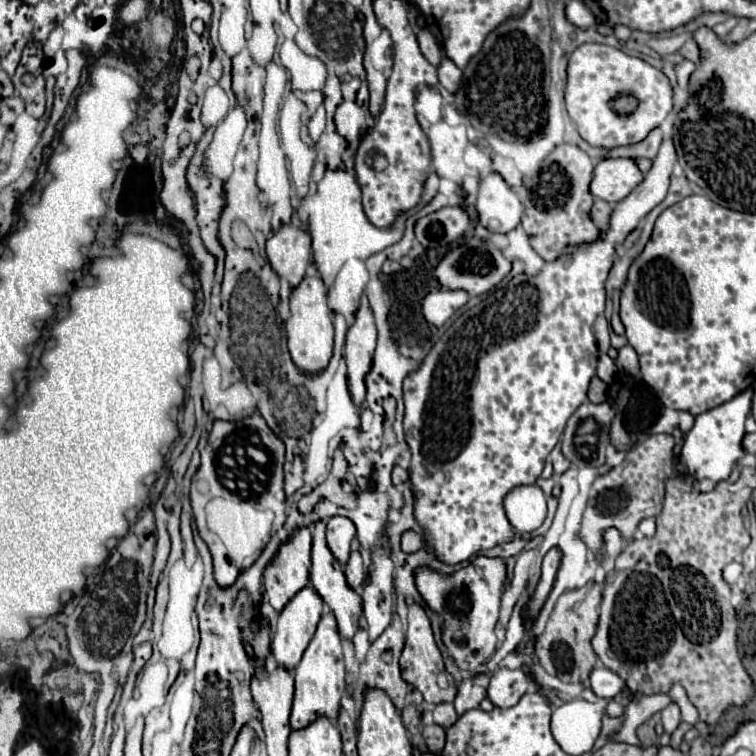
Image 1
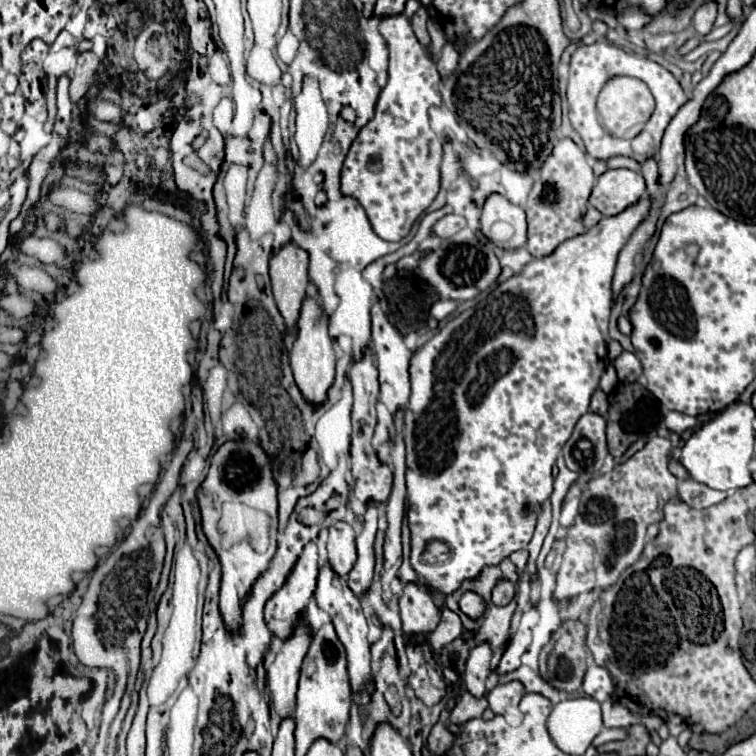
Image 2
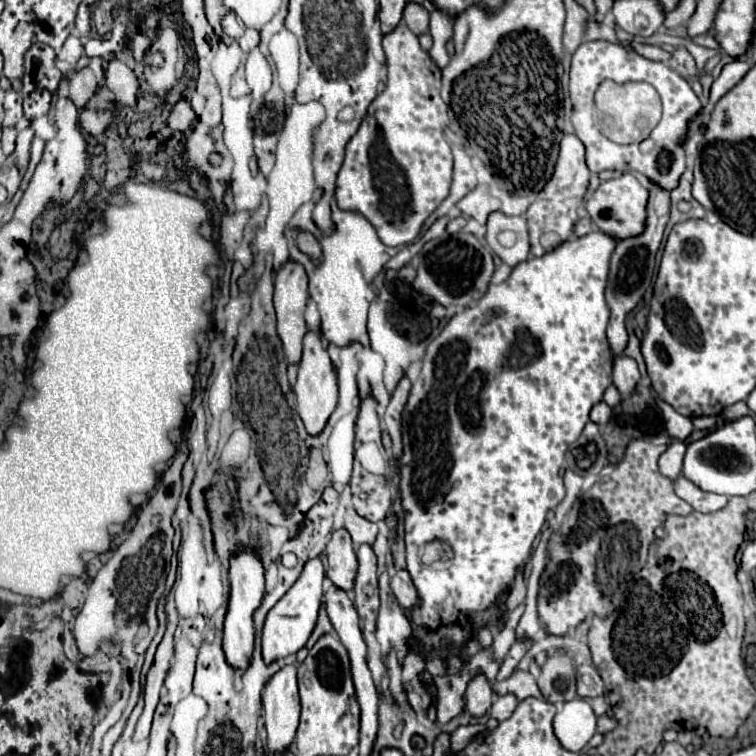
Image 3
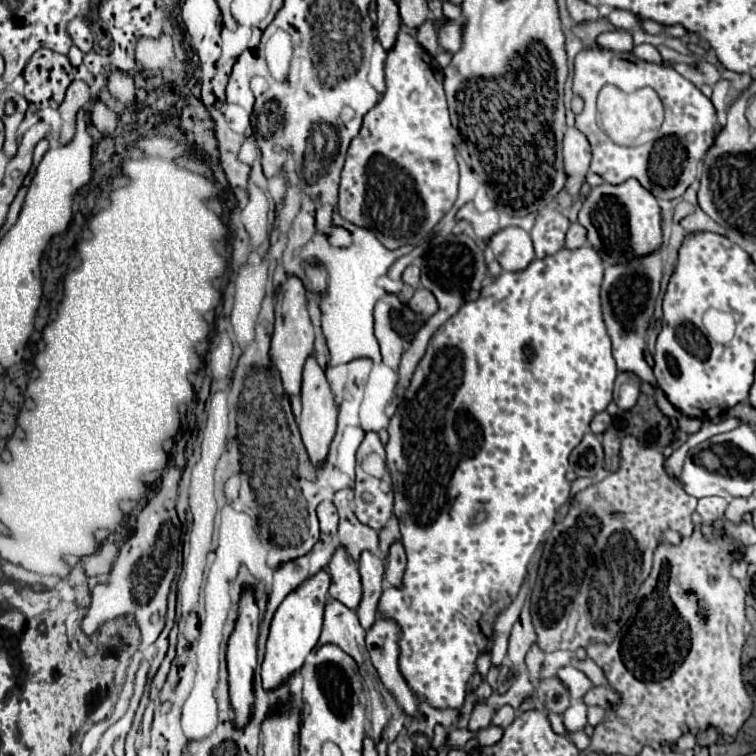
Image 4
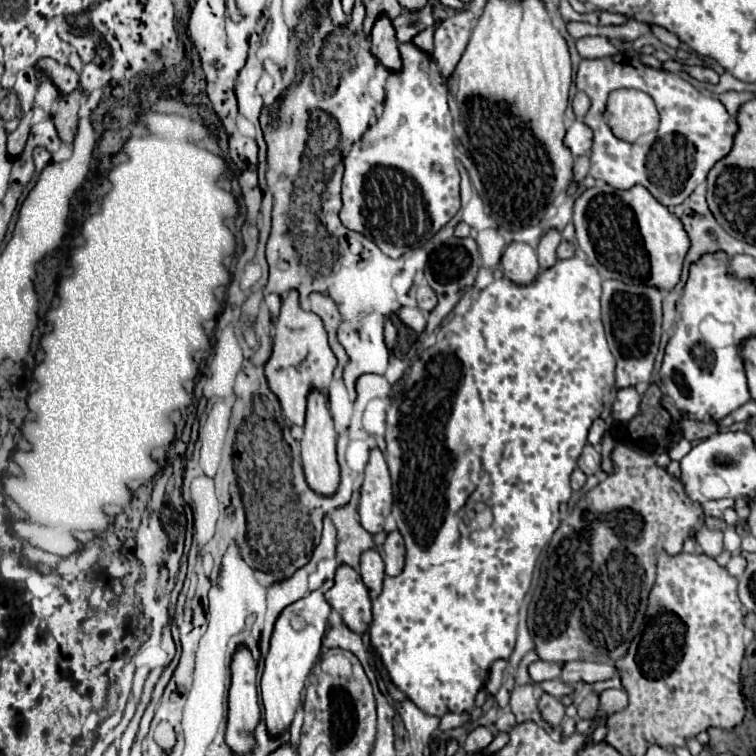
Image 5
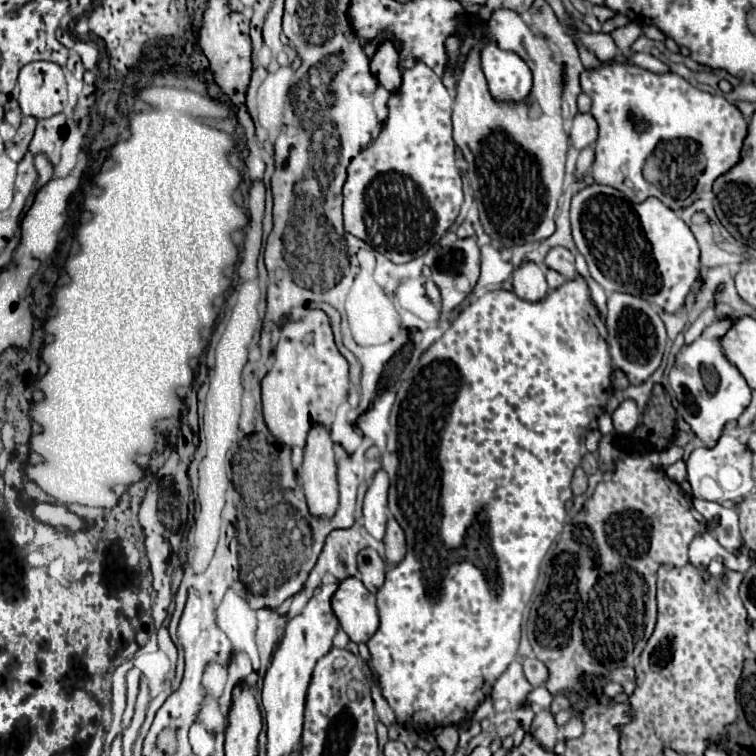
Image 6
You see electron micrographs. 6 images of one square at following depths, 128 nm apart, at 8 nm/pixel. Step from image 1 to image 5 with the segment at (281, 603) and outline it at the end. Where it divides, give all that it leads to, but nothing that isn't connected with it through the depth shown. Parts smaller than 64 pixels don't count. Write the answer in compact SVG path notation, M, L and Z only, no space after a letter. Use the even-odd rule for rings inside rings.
M332 580L324 582L316 592L304 596L302 600L286 606L276 620L272 642L270 642L270 652L266 656L266 666L260 682L262 690L262 704L266 710L266 728L268 736L272 740L280 738L294 722L296 710L302 706L302 690L304 682L314 666L314 662L320 656L322 640L328 630L328 618L330 618L330 604L326 602L324 594L332 588Z

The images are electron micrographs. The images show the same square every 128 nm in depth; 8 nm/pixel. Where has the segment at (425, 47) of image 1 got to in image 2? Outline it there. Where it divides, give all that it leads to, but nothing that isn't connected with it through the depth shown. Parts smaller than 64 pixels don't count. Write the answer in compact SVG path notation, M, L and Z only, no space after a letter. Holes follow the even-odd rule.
M418 8L418 12L410 18L412 22L412 28L414 28L414 34L418 36L420 44L428 46L430 44L430 36L428 36L428 30L426 30L426 22L428 22L428 14L426 14L426 8Z

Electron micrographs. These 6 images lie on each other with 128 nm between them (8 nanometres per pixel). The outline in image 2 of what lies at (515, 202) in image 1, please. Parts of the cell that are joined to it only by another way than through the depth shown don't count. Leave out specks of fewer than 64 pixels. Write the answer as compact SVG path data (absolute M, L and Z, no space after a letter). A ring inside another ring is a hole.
M492 194L488 196L488 200L484 202L482 206L482 232L484 236L490 236L490 228L496 224L496 222L506 222L514 228L514 234L504 240L504 242L498 242L496 246L500 246L502 250L516 250L516 248L522 248L528 240L528 224L526 224L526 214L520 206L514 206L512 202L508 202L504 196L500 194Z

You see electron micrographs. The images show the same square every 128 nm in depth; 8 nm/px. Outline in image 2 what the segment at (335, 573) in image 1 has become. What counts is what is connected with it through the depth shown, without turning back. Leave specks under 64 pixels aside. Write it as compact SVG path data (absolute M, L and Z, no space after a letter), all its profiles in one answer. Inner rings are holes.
M330 566L320 570L318 576L318 586L316 586L316 594L314 594L316 604L326 610L332 618L332 624L336 628L336 634L340 638L340 642L346 648L348 654L348 674L350 674L350 684L352 684L352 694L354 694L354 702L364 708L364 700L368 700L368 680L372 680L372 668L370 668L370 644L366 640L368 634L368 624L360 606L360 600L354 596L354 592L348 588L348 580L336 576Z

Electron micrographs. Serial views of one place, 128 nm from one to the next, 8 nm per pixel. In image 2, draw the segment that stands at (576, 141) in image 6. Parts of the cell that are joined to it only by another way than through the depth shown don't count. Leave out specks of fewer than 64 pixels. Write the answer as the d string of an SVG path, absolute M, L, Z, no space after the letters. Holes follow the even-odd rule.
M564 138L560 140L552 156L544 162L540 170L540 178L534 184L528 202L526 202L526 216L528 216L528 252L534 258L542 258L552 254L564 240L574 238L584 232L582 216L588 206L590 192L594 188L594 174L586 160L586 154L574 140Z

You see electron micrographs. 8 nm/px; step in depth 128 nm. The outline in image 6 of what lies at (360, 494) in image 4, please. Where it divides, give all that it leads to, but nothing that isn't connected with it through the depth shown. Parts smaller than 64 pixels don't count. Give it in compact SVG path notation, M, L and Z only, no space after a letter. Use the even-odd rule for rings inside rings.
M380 470L374 476L364 496L364 528L376 540L384 540L386 534L386 506L388 506L388 476Z

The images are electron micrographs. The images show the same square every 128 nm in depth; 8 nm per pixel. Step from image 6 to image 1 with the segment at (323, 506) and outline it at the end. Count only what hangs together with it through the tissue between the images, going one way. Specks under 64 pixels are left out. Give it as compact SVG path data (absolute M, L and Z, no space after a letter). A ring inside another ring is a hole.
M304 278L290 294L290 320L286 322L288 332L288 350L296 364L296 368L304 374L320 374L328 368L334 346L334 326L330 318L330 310L326 304L326 286L324 282L314 278Z

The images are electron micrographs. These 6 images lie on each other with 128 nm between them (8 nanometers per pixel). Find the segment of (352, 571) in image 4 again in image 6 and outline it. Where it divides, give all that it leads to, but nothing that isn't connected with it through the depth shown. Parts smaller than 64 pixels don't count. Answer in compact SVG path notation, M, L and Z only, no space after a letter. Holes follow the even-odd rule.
M346 578L340 582L338 592L332 598L332 608L340 628L356 644L368 642L380 624L376 598L358 578Z

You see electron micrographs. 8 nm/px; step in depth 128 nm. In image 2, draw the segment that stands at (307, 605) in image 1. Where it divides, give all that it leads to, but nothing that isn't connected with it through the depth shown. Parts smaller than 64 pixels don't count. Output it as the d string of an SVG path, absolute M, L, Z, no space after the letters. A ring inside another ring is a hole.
M302 618L296 626L292 638L282 646L282 652L276 656L272 666L266 672L266 686L272 700L272 714L276 720L286 720L294 714L296 692L298 692L298 674L302 660L310 646L310 628Z

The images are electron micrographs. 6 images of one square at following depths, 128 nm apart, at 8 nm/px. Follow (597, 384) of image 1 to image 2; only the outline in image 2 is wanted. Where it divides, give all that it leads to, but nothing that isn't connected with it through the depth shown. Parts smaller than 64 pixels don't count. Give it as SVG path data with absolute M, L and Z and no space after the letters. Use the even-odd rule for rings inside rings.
M596 390L594 396L592 396L592 404L590 404L590 410L604 416L608 412L608 400L606 400L606 394L602 390Z

